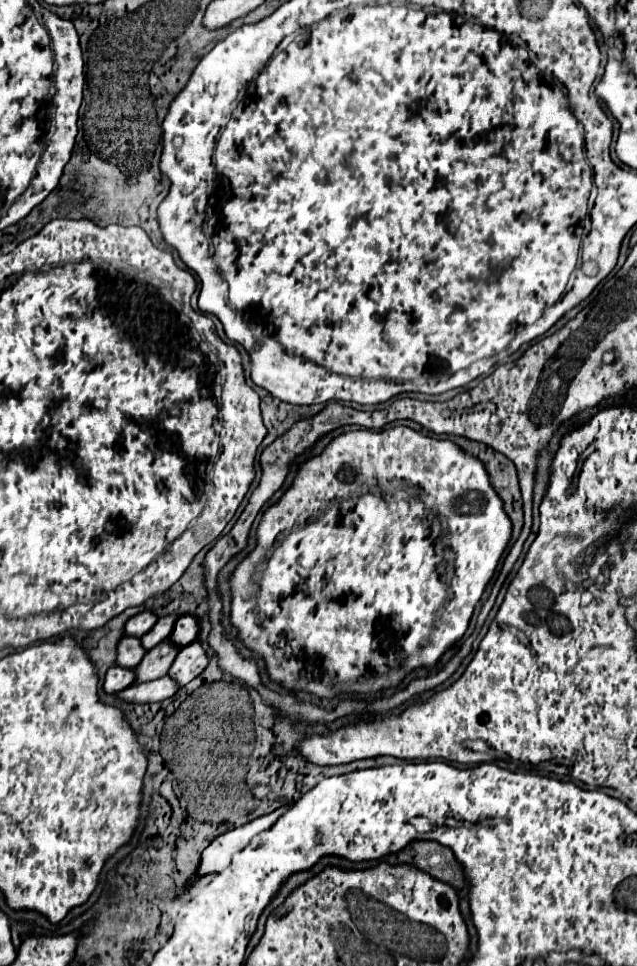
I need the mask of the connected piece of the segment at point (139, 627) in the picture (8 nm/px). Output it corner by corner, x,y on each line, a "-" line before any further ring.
144,611
144,613
134,615
132,619
126,621
126,635
128,637
142,637
144,633
148,633
154,627
156,619
158,617
154,613
150,613
150,611

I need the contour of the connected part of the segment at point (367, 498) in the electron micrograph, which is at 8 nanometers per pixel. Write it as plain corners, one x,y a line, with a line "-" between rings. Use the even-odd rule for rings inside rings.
396,425
382,431
356,429
340,433
322,449
320,455
314,455
308,461
304,461
298,467
296,477
292,485
286,489
286,493
270,509
264,511
256,539
258,539
256,549
248,553
230,575
230,591
232,591
230,625
236,629
238,633
236,637
244,643
244,647
248,647
254,655
260,655
264,659
268,677
274,683
280,683
290,693
306,691
320,699
336,699
340,693
352,691
372,693
398,687
406,679
406,675
412,673
414,669
434,667
440,661
440,657
456,641
462,639
474,615
474,607
482,599
484,589
494,577
498,561
512,539
512,521
504,511
504,501
490,483
486,465
476,455
464,451
450,439
428,437
410,427
-
378,479
382,483
398,481
408,485
394,487
390,491
374,491
374,481
378,483

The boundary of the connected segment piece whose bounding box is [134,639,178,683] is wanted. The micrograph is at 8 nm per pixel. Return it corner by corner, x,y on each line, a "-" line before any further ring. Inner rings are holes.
168,639
162,641
160,645
156,645
154,649
150,649
144,659
134,667
134,683
144,683
144,681
154,681
160,679
168,673
170,669
170,661
174,661
178,649
176,645
172,645
-
160,649
170,649
170,653
164,655
164,651

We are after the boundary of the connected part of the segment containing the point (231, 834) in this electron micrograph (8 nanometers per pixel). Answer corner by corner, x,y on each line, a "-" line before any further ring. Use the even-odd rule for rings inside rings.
294,803
284,805
284,807
280,807
280,809
276,809
276,811
268,813
268,815
262,815
262,817
242,825
242,827
236,827
236,829
224,833
224,835
216,837
210,843
210,847
202,853
202,863
200,863
198,873
206,875
206,873
224,871
232,863
234,855
248,847
248,843
254,839
254,835
258,835
262,831
268,831
280,819
280,815
284,815
292,805

